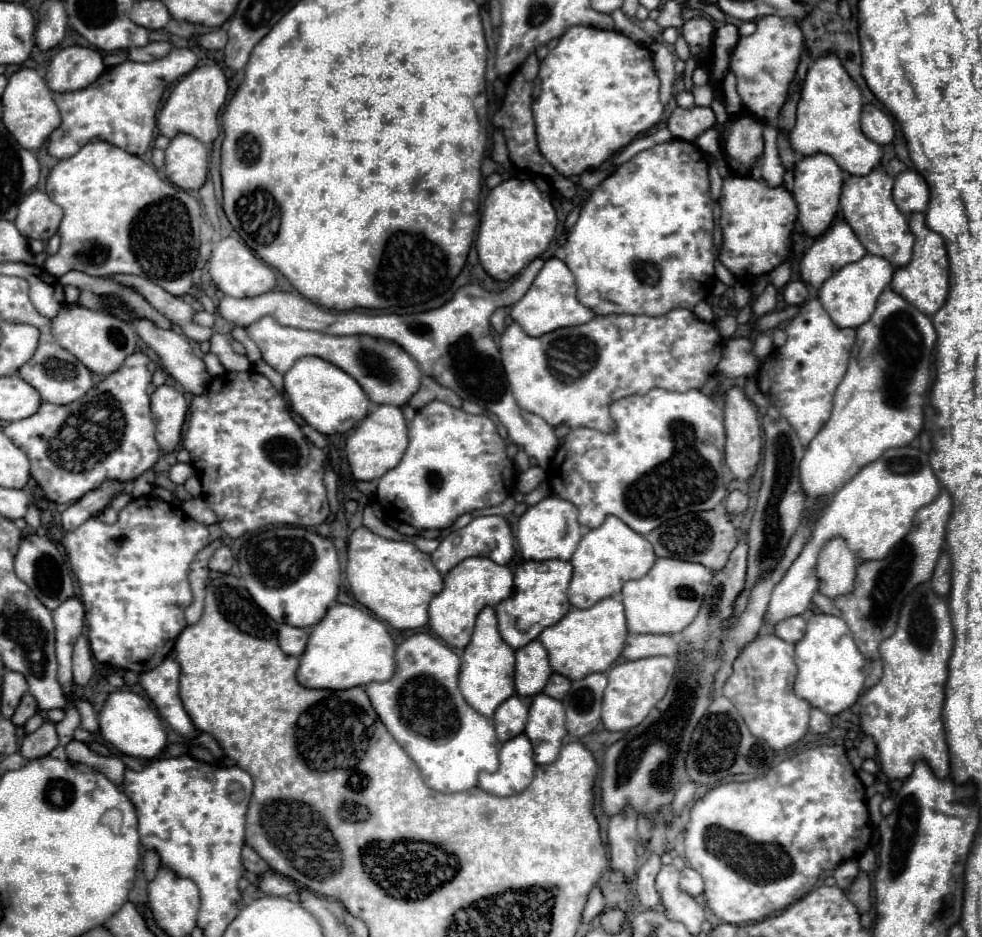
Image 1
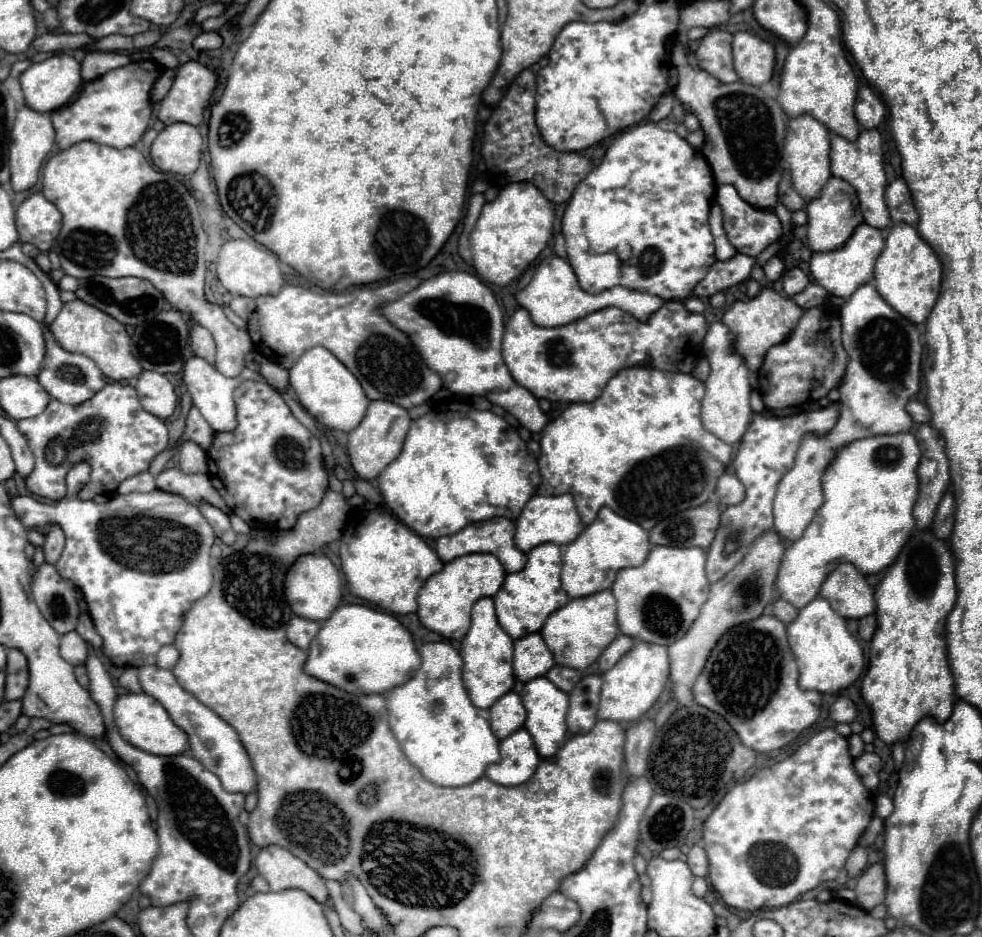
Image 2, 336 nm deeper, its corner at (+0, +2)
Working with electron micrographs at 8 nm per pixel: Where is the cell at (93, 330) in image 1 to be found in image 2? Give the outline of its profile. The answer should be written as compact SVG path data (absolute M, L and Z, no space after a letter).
M76 299L76 301L64 303L58 317L52 321L50 331L52 331L54 339L58 341L58 345L62 345L62 349L90 357L98 365L98 369L114 381L136 379L138 373L142 373L142 367L130 353L130 337L128 337L124 325L114 321L114 317L102 313L100 309L86 305L84 301Z

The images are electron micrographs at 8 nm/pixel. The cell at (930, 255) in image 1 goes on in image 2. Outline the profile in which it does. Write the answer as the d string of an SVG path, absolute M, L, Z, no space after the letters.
M894 223L888 231L886 247L878 257L874 269L874 285L882 299L898 313L902 313L906 319L910 319L914 325L922 325L938 299L940 281L942 281L942 263L938 261L934 249L930 249L930 245L922 241L914 225Z

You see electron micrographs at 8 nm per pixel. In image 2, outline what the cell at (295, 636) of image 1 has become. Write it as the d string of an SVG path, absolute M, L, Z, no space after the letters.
M292 617L290 625L286 629L286 635L290 637L290 641L294 645L298 645L300 649L306 651L310 641L318 633L318 629L320 629L320 623L316 623L316 621L308 621L308 619L302 619L302 617Z

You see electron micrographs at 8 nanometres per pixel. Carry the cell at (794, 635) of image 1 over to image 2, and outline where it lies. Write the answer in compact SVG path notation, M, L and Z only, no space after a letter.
M784 599L774 601L772 607L774 607L774 615L786 625L790 625L790 621L794 621L794 617L798 615L798 609L794 605L790 605L788 601L784 601Z

